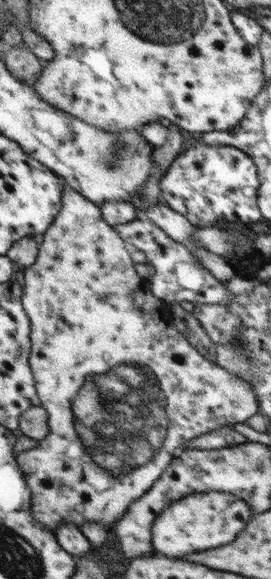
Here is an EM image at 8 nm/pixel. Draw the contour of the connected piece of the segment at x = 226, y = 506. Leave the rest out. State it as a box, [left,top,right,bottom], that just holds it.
[152,491,253,558]

